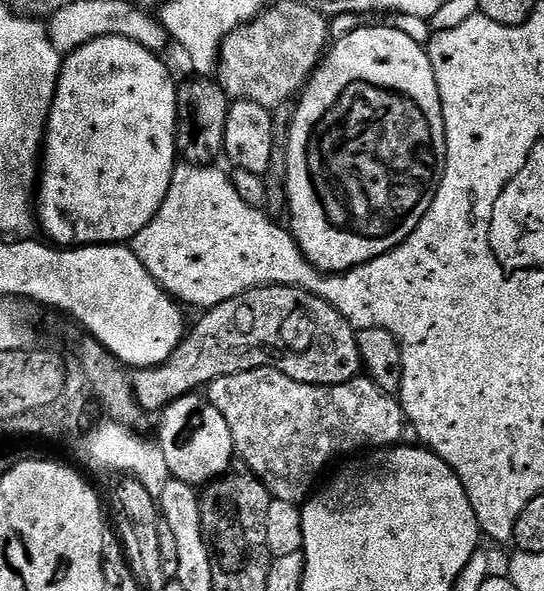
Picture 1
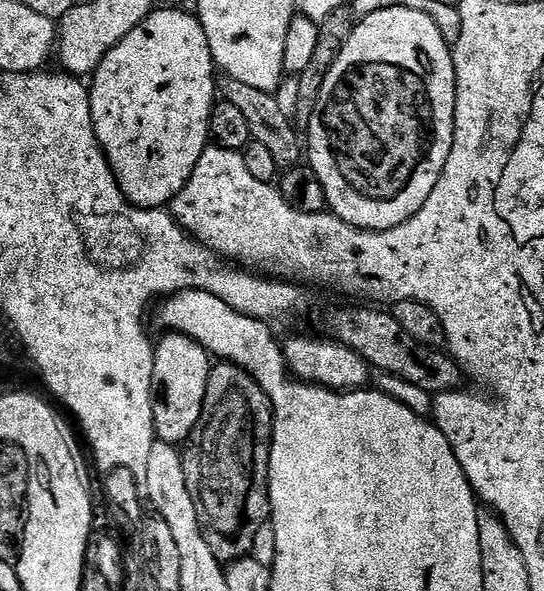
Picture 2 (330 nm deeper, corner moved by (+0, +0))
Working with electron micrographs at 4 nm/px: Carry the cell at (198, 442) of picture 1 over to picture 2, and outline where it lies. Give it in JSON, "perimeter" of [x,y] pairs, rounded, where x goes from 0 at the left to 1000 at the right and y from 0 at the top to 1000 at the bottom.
{"perimeter":[[[301,565],[283,589],[279,655],[287,665],[279,680],[279,712],[289,746],[318,755],[338,746],[364,721],[371,680],[379,673],[379,646],[390,631],[392,611],[377,589],[329,565]]]}

